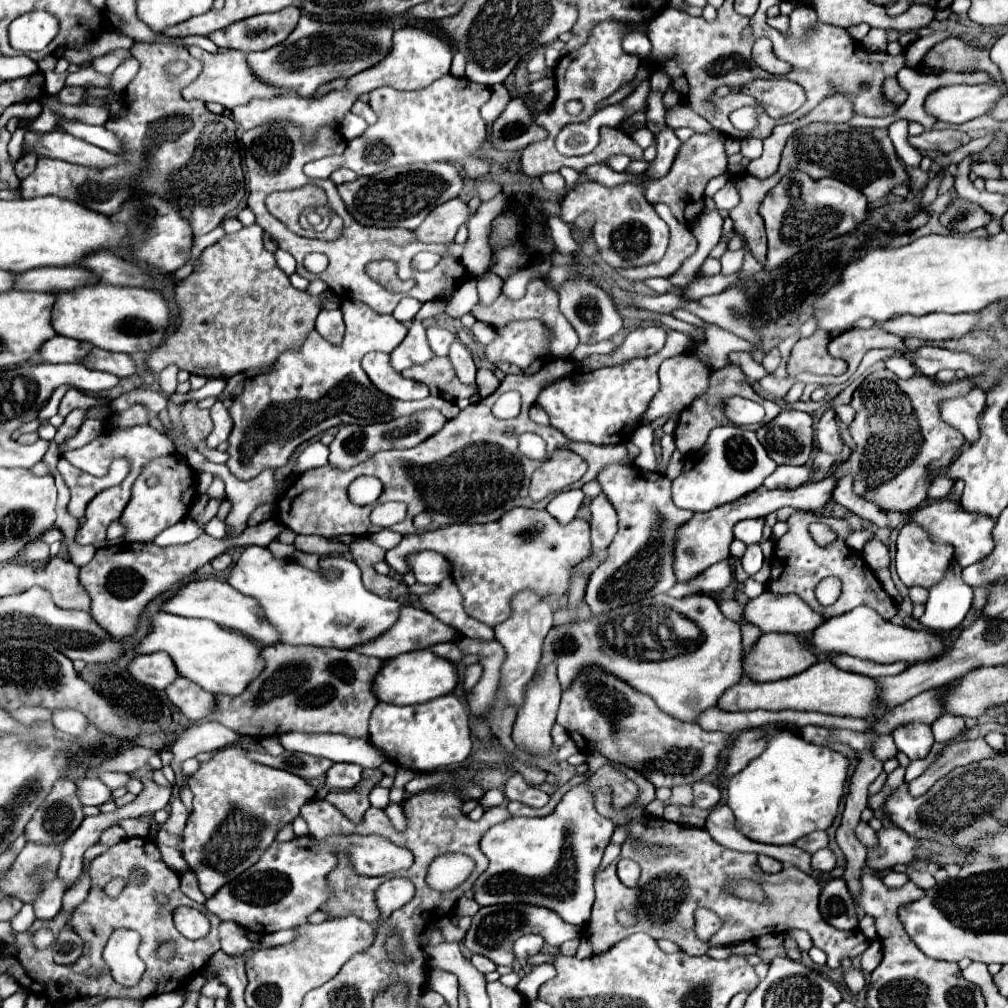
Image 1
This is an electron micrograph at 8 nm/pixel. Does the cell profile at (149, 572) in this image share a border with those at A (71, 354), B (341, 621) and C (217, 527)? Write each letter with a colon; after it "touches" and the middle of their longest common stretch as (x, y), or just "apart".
A: apart
B: touches (255, 545)
C: touches (214, 536)

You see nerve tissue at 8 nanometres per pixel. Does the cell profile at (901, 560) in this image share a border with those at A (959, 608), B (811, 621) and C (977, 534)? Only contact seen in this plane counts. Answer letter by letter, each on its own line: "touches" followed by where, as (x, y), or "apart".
A: touches (943, 577)
B: apart
C: touches (933, 539)

